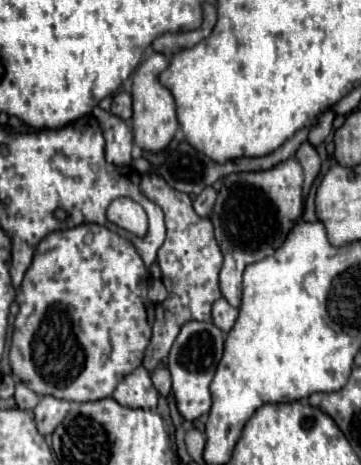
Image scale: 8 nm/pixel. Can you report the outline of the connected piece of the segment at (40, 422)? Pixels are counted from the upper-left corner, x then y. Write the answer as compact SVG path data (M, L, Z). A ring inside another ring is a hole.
M43 396L41 402L35 406L35 422L41 434L51 434L57 424L67 416L69 412L69 402L59 400L53 396Z

